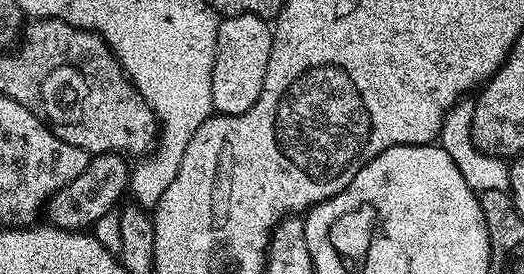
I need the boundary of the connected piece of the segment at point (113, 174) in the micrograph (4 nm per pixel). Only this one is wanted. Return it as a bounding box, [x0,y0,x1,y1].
[46,153,129,230]

